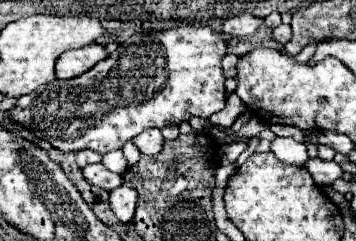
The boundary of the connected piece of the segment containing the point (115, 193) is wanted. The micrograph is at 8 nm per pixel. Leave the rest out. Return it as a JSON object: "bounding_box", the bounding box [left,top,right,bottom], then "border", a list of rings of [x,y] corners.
{"bounding_box":[110,184,138,222],"border":[[[126,184],[110,192],[110,208],[120,222],[132,222],[132,216],[136,210],[136,198],[138,198],[136,190],[128,188]]]}

